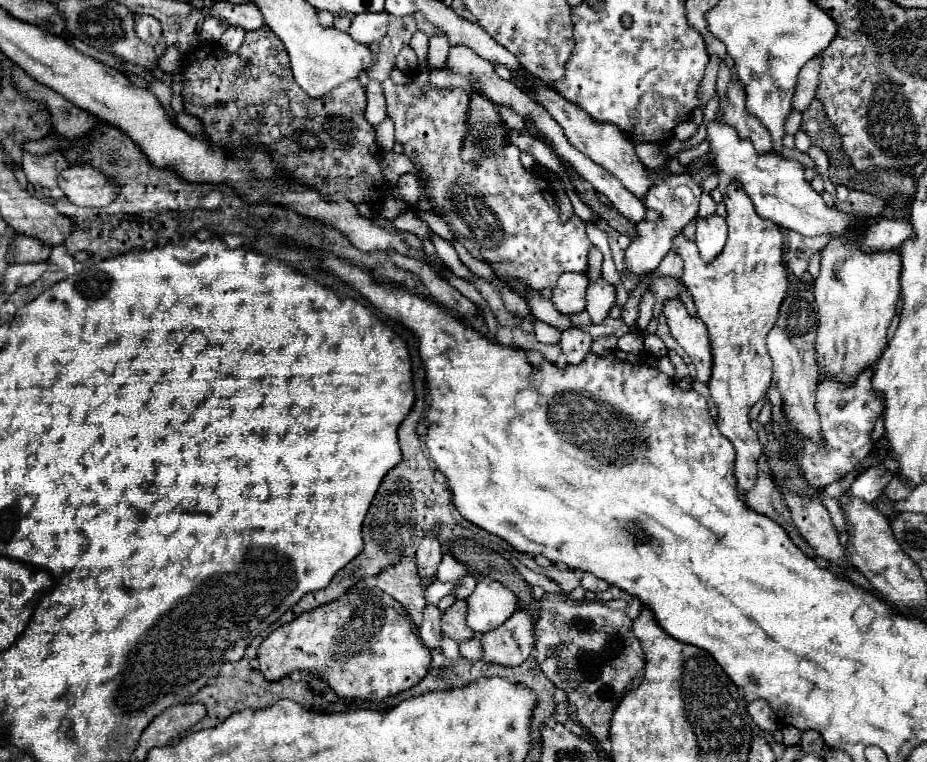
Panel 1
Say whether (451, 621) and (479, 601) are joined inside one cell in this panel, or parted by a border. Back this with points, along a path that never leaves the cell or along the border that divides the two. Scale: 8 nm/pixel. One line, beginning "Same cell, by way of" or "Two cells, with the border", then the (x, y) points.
Two cells, with the border (467, 601), (466, 622), (468, 623), (468, 626), (470, 626), (470, 628), (472, 628), (472, 630), (474, 630), (475, 632)

